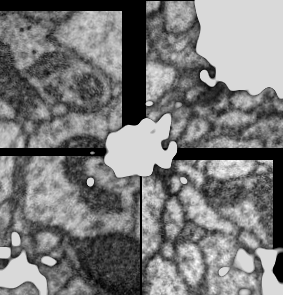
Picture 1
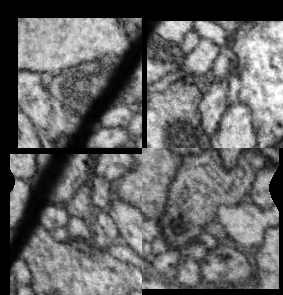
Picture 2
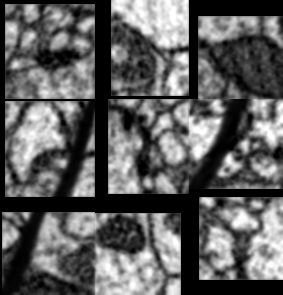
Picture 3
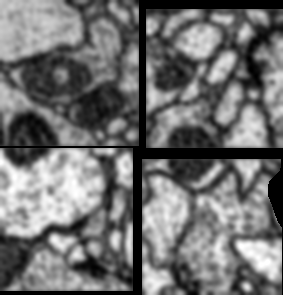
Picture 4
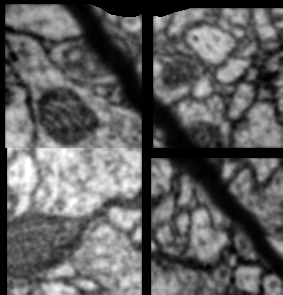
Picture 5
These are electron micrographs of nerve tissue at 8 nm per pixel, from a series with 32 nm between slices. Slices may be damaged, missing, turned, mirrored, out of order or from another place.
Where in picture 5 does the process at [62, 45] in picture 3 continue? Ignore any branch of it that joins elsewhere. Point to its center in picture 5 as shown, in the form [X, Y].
[165, 234]

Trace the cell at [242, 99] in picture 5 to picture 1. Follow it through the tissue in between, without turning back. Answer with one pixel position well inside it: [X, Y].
[186, 256]

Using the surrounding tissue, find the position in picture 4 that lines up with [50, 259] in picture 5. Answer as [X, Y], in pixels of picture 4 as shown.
[5, 278]

